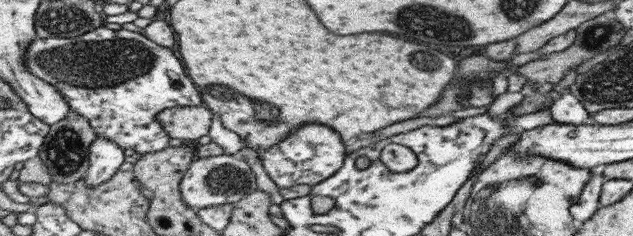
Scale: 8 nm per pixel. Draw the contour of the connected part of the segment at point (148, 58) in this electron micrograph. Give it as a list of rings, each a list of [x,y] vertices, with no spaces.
[[[101,25],[96,27],[92,31],[86,32],[85,34],[79,35],[75,38],[48,38],[48,39],[33,39],[33,42],[29,45],[28,51],[26,52],[24,63],[26,66],[26,71],[32,73],[34,77],[38,79],[45,80],[45,82],[55,86],[60,92],[61,97],[64,98],[65,103],[69,110],[75,111],[77,114],[85,117],[89,126],[93,128],[96,136],[101,136],[101,138],[107,138],[111,142],[117,144],[121,149],[133,149],[135,153],[143,154],[145,152],[157,152],[161,151],[163,148],[167,147],[169,141],[169,136],[161,128],[161,124],[157,122],[157,114],[161,111],[169,110],[173,107],[195,107],[201,106],[202,102],[199,98],[198,92],[196,91],[196,86],[193,82],[185,77],[185,71],[179,63],[179,59],[173,56],[171,49],[167,47],[160,47],[146,39],[143,35],[139,33],[133,33],[133,31],[125,31],[125,29],[118,27],[117,31],[111,31],[111,29]]]

